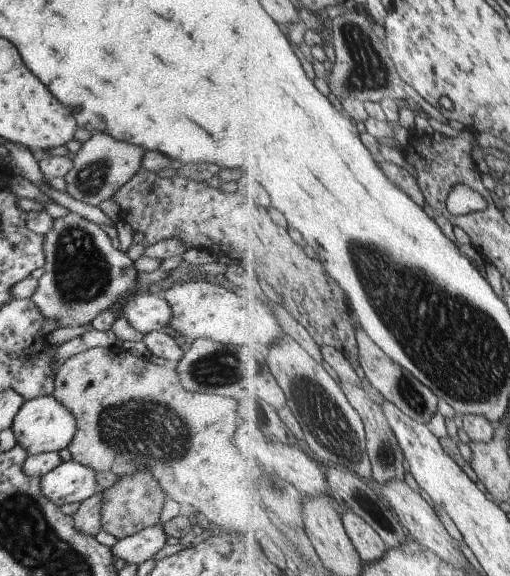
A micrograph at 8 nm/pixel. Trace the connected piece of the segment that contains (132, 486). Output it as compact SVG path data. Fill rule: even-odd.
M137 469L132 473L117 476L117 481L101 490L100 528L114 536L116 540L138 533L145 527L154 527L159 522L159 512L166 494L160 484L147 469Z

